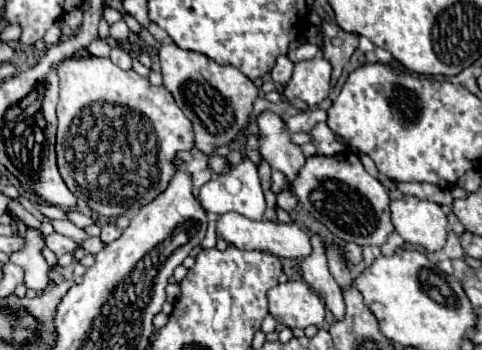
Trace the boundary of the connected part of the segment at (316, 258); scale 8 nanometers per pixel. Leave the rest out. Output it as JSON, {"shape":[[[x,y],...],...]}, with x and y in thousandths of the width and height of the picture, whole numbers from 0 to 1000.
{"shape":[[[647,674],[647,703],[651,703],[651,720],[627,743],[627,789],[656,829],[656,840],[672,857],[676,880],[693,897],[693,909],[710,914],[718,897],[710,829],[689,794],[689,783],[680,777],[672,691],[660,674]]]}

